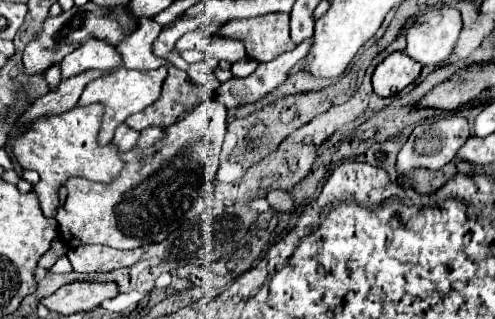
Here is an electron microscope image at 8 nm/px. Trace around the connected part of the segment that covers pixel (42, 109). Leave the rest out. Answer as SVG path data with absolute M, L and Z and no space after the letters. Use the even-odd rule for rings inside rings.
M88 70L82 72L80 76L70 76L70 78L62 78L60 84L54 90L48 90L44 96L40 96L32 108L22 116L20 126L32 122L38 116L46 116L46 114L60 114L66 112L68 108L78 104L78 98L82 94L82 88L90 82L104 76L104 72L100 70Z

